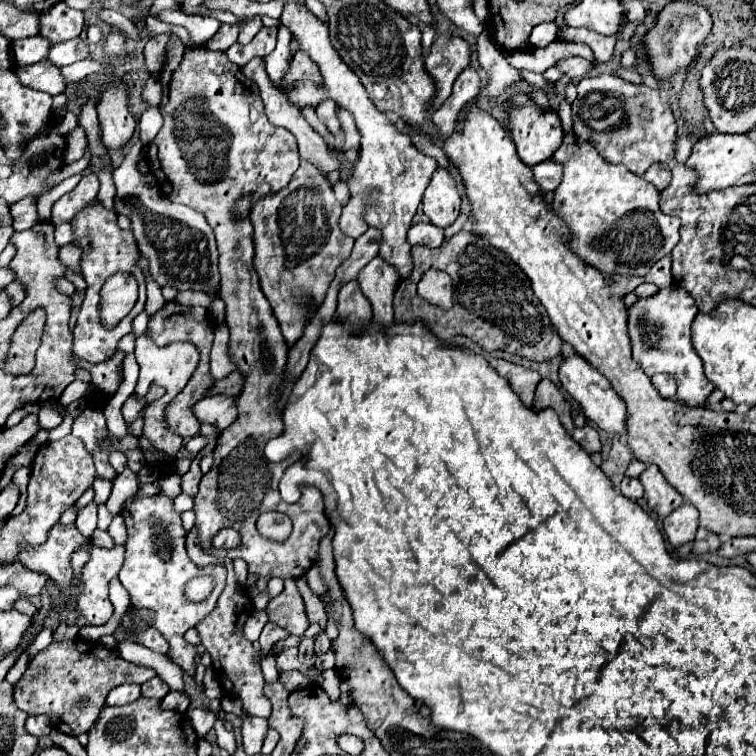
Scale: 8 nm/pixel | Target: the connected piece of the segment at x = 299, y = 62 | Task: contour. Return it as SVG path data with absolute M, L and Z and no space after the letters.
M298 51L285 74L287 82L296 82L301 80L311 80L315 84L322 84L321 73L318 66L310 59L306 52Z

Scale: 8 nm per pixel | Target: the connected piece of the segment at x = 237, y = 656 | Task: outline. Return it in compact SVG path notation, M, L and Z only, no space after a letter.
M227 557L224 565L227 567L227 584L225 584L225 590L221 592L221 596L219 596L213 612L209 612L203 620L199 620L195 628L199 632L201 644L211 654L213 670L217 672L217 678L219 678L221 688L227 694L241 698L245 714L249 714L249 716L269 716L271 704L269 704L269 698L265 698L265 694L263 694L265 680L263 680L261 668L257 664L253 664L253 658L257 658L259 652L255 652L253 646L251 646L251 642L245 640L243 634L241 634L245 620L253 612L253 602L249 600L247 592L241 594L237 582L235 582L233 561Z

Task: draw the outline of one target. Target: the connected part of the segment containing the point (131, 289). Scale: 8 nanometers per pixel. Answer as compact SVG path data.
M115 274L103 286L101 312L105 326L113 328L121 318L129 314L137 302L137 280L129 274Z

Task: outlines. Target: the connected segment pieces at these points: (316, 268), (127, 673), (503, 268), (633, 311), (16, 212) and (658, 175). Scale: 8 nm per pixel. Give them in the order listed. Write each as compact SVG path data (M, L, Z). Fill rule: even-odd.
M301 160L299 170L293 174L291 182L285 188L281 188L279 192L261 196L251 206L249 220L253 224L253 246L255 246L253 266L261 278L261 290L263 290L265 298L269 300L273 314L279 320L283 338L287 340L289 346L295 344L299 340L299 336L303 334L303 326L309 318L307 306L313 304L317 308L323 302L331 280L335 278L337 266L351 254L355 240L347 238L337 226L341 210L343 210L343 204L337 202L323 172L307 160Z
M81 638L59 642L59 644L51 642L49 648L45 648L45 652L39 652L31 660L33 672L25 670L23 678L13 686L17 706L23 712L49 716L55 730L63 734L71 734L71 736L79 736L93 726L93 722L97 720L105 704L105 696L111 688L119 684L129 684L129 682L143 684L155 676L153 668L127 662L117 652L103 648L99 642L93 642L93 658L85 656L81 652L81 642L87 644L87 640L81 640ZM79 658L83 658L83 662L80 661L77 664Z
M459 232L439 248L411 246L411 258L413 270L395 292L395 322L413 322L415 318L421 318L437 336L443 336L443 340L465 334L481 344L483 350L491 352L501 348L539 362L561 354L561 338L555 326L533 294L527 276L507 258L505 252L491 248L489 244L485 246L485 240L471 232ZM429 268L443 270L455 280L455 298L449 310L435 308L417 294L417 284Z
M669 286L661 288L649 298L639 298L633 306L627 308L629 320L629 338L633 346L633 360L643 368L647 376L665 372L677 380L677 400L683 400L689 406L699 406L713 392L713 384L703 374L701 358L697 356L691 342L691 324L697 316L695 300L681 288Z
M23 198L11 206L11 218L13 218L13 230L25 230L31 228L35 222L39 222L37 218L37 198Z
M657 162L657 164L653 164L651 168L647 168L647 172L643 174L643 178L645 178L647 182L651 182L657 190L663 190L663 188L669 186L671 172L669 172L669 168L667 168L665 164Z

